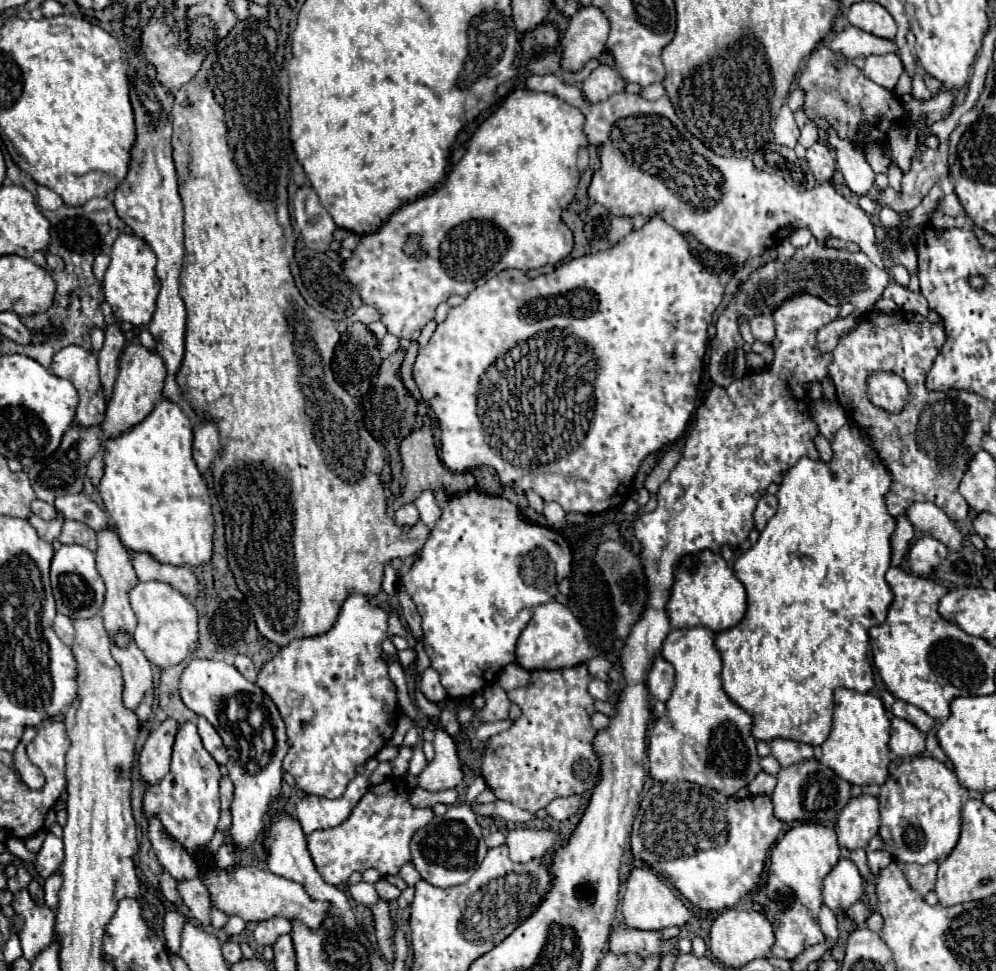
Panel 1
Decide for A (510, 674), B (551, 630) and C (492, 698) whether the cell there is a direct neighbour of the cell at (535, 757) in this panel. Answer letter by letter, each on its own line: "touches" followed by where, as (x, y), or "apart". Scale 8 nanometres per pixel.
A: touches (521, 686)
B: touches (557, 669)
C: touches (507, 697)

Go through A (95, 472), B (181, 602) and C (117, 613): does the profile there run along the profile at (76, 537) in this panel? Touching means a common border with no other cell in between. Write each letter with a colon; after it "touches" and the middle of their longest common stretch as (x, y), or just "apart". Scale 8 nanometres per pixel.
A: apart
B: apart
C: touches (96, 541)

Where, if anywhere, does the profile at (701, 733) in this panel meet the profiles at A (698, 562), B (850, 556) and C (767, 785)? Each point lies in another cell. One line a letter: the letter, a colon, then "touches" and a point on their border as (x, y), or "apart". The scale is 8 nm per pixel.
A: touches (694, 627)
B: touches (728, 695)
C: touches (755, 777)

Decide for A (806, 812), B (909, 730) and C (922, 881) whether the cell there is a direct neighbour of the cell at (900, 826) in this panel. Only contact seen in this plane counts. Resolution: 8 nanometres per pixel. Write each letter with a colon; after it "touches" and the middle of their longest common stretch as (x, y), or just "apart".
A: apart
B: touches (911, 758)
C: touches (919, 863)

